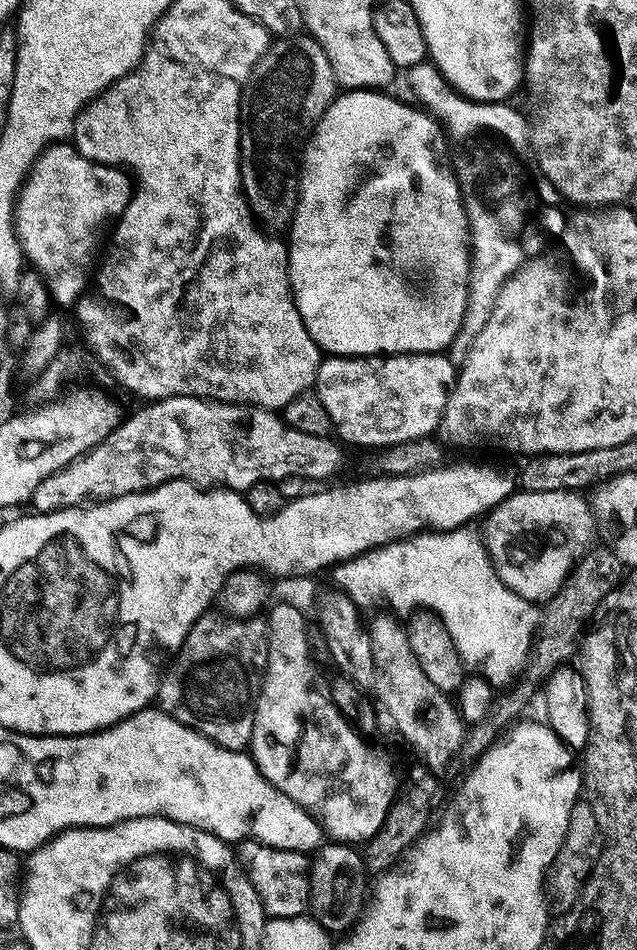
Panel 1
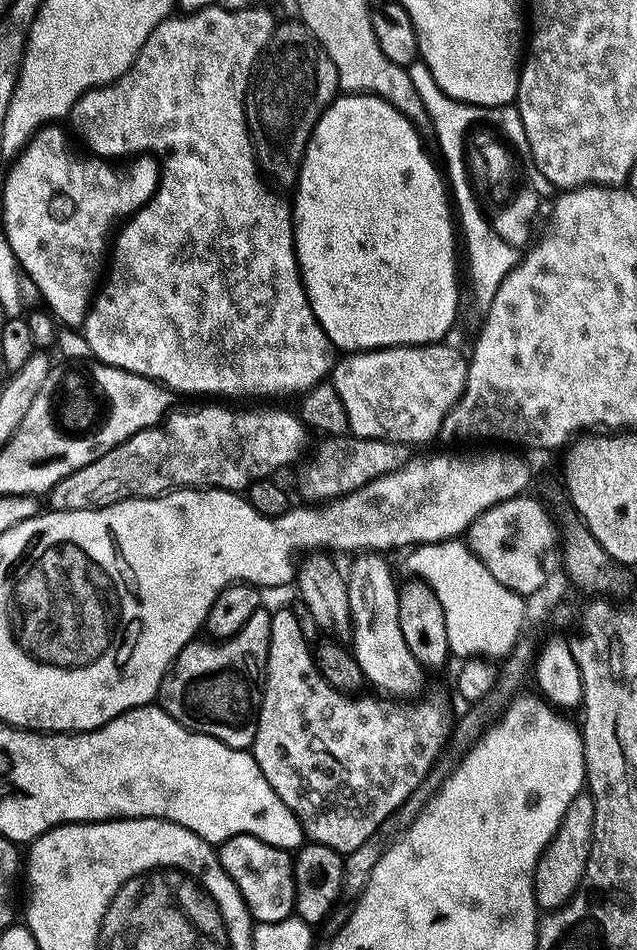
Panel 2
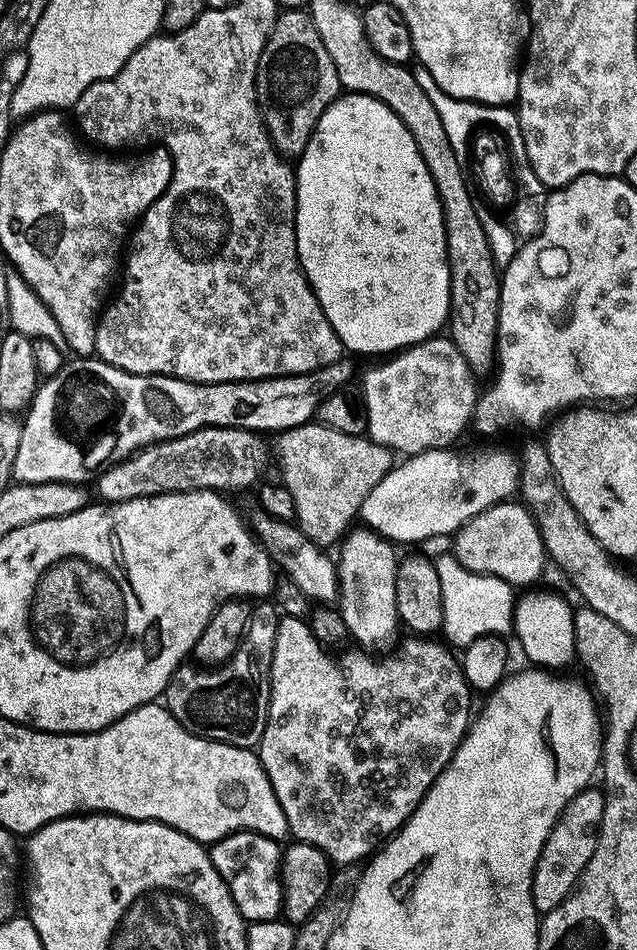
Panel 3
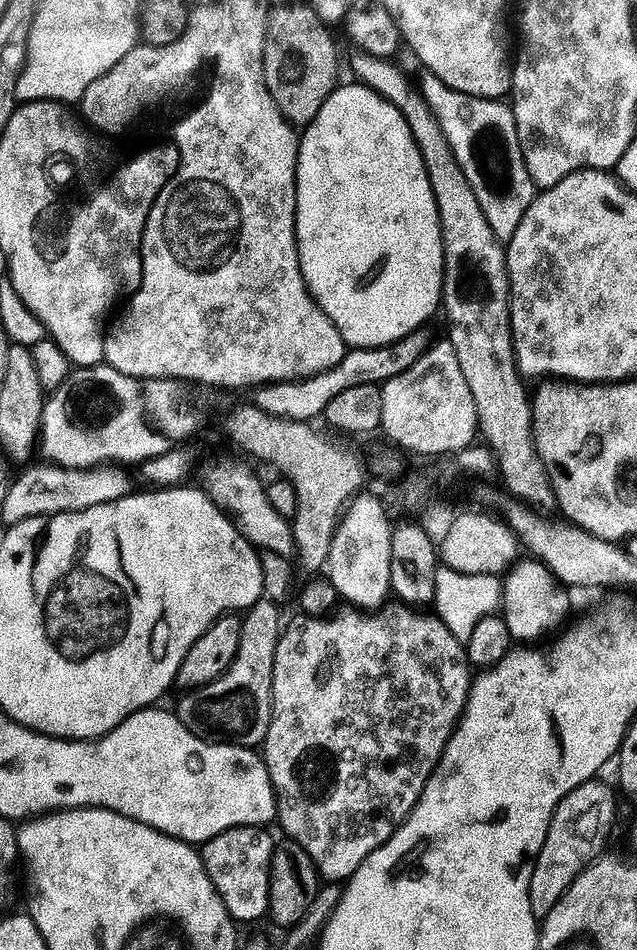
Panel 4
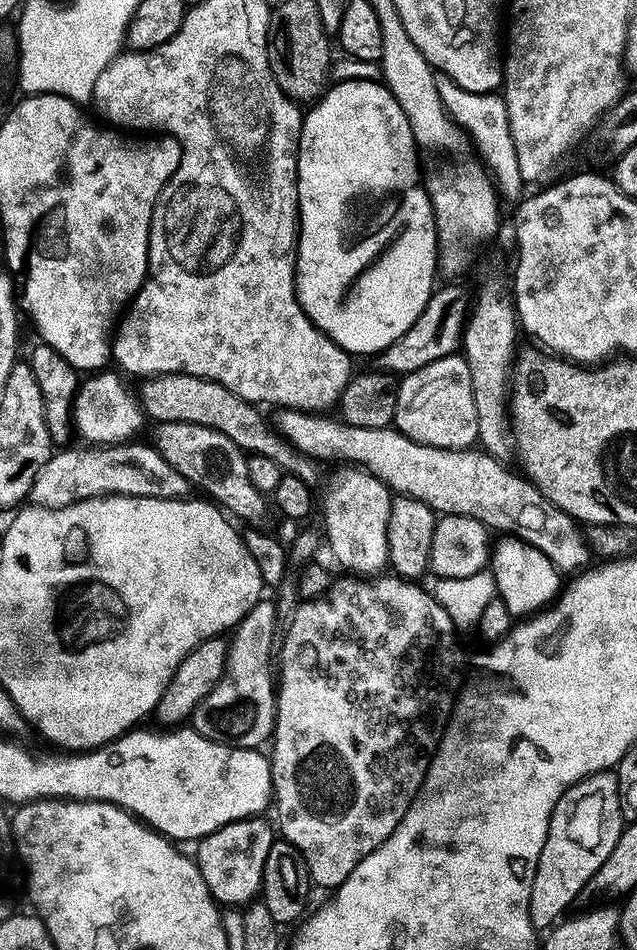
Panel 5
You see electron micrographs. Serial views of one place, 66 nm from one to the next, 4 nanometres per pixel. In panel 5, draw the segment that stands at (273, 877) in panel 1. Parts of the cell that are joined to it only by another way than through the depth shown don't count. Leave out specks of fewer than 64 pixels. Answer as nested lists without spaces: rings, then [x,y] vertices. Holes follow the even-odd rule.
[[[264,818],[236,820],[199,841],[197,848],[200,849],[194,852],[194,859],[217,904],[229,904],[229,909],[236,910],[253,903],[261,895],[266,858],[270,858],[270,850],[278,843],[277,829],[266,821]]]

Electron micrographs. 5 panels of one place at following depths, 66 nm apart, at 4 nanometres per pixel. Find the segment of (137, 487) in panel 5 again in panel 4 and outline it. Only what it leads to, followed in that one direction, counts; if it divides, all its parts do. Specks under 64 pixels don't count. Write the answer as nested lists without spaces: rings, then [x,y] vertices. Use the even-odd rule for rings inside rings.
[[[101,466],[98,468],[44,468],[29,467],[20,477],[11,481],[6,494],[6,506],[2,510],[5,525],[21,524],[39,516],[61,516],[90,510],[94,506],[121,500],[133,491],[132,480],[120,466]]]

